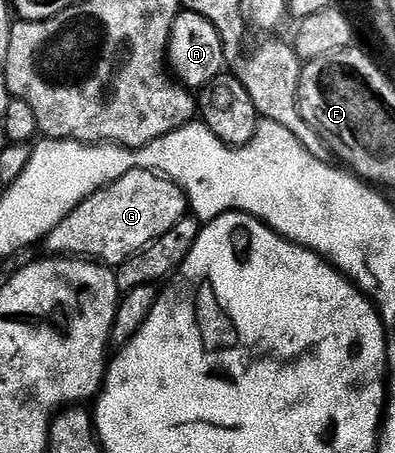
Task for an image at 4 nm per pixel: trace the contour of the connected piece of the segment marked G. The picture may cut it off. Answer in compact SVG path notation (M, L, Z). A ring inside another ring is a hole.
M135 169L78 203L74 211L48 233L47 252L57 257L91 259L115 267L166 235L174 223L189 213L188 197L178 183L151 169Z

